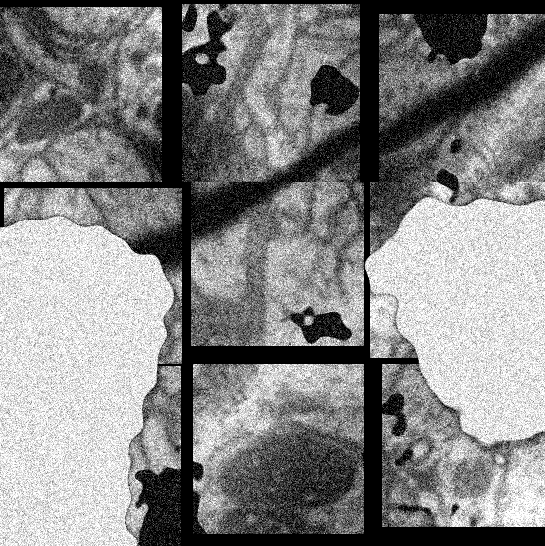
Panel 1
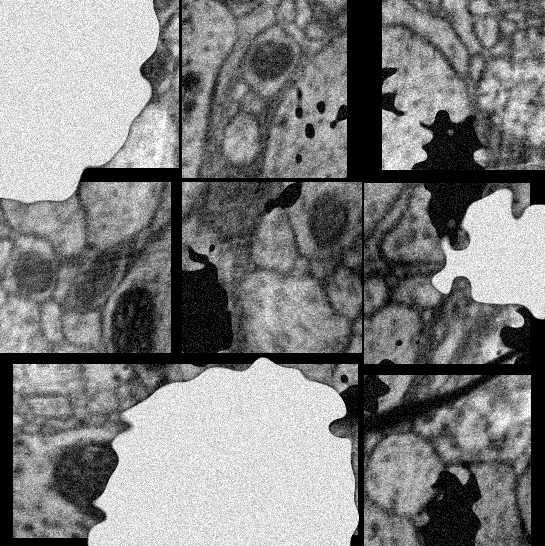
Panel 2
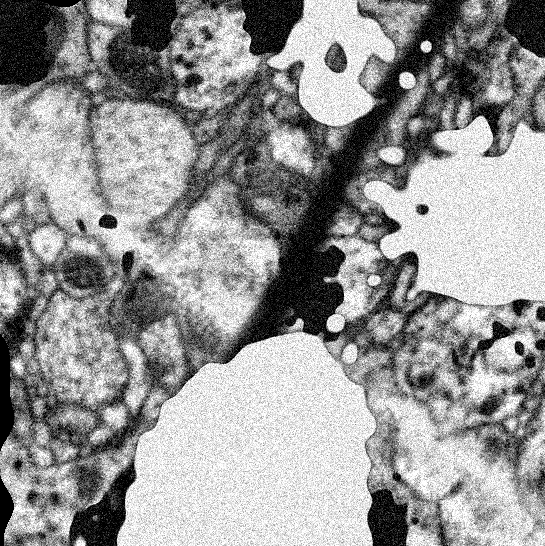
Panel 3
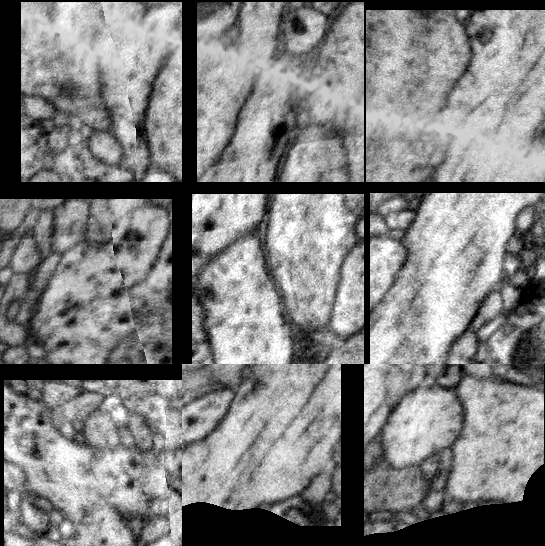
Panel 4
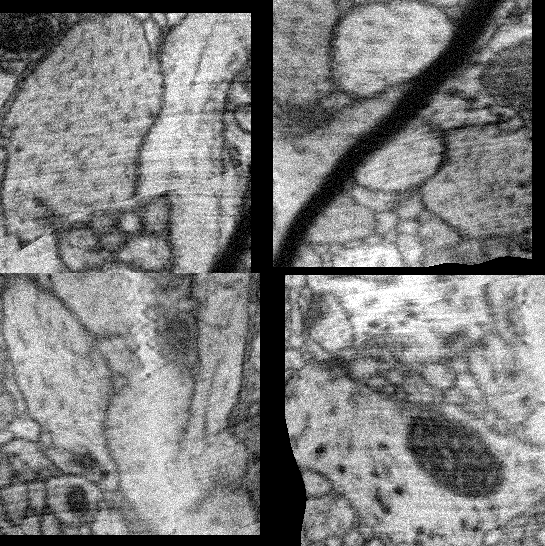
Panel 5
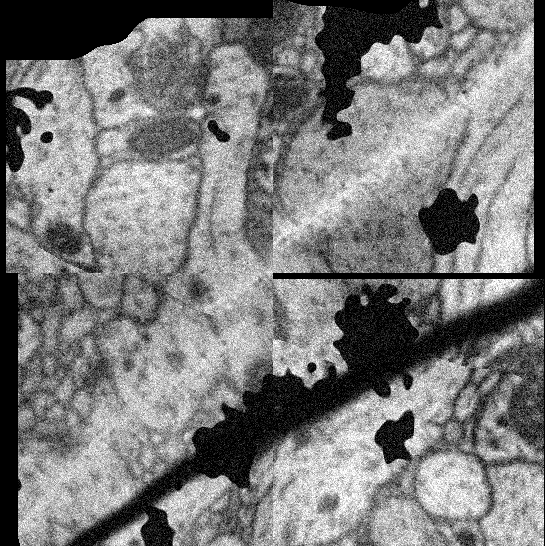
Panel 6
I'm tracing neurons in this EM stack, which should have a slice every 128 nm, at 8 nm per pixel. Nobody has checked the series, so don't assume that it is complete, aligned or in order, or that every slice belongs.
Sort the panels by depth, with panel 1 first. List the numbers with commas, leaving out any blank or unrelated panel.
1, 3, 2, 5, 6, 4

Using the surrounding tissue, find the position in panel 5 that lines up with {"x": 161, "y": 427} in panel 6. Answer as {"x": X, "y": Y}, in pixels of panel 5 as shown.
{"x": 419, "y": 361}

